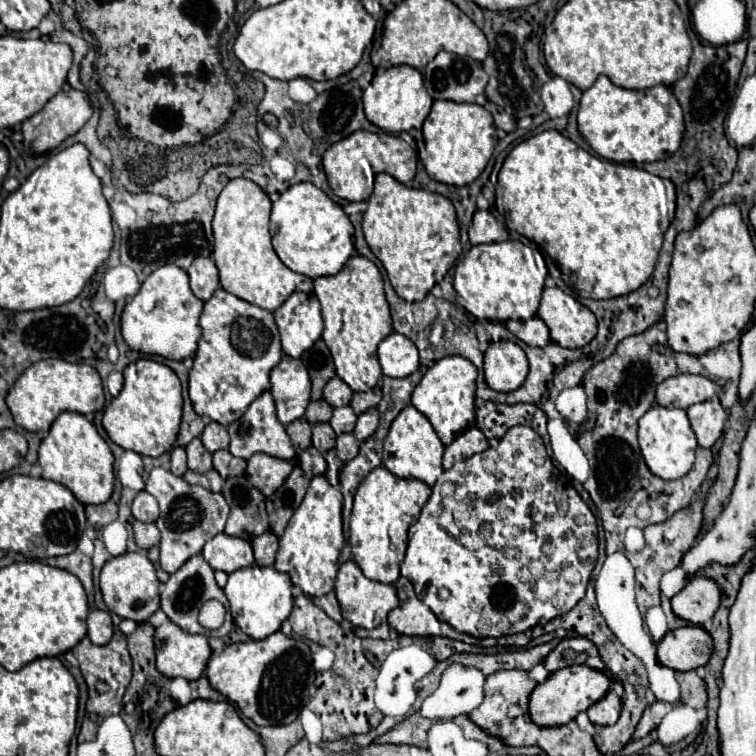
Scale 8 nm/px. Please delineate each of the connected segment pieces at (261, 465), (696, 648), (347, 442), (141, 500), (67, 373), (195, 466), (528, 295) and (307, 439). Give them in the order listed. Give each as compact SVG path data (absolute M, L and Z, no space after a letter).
M256 453L248 459L246 479L258 491L262 491L266 497L270 497L286 481L286 477L292 473L294 465L296 465L296 459L284 461L284 459L272 457L272 455Z
M696 625L668 631L656 643L656 659L674 671L692 671L708 663L712 655L712 637Z
M344 433L338 437L336 453L342 461L352 461L358 455L358 447L360 447L360 441L352 433Z
M140 491L132 503L132 515L134 519L138 521L144 521L144 523L152 523L158 519L160 515L160 509L158 509L158 503L152 495L148 495L148 491Z
M42 359L34 365L30 365L14 383L14 387L8 391L6 403L10 407L10 413L18 427L38 433L48 431L52 421L62 411L74 411L74 413L96 413L104 407L104 391L102 391L102 379L98 371L84 363L68 363L64 359Z
M192 439L186 447L188 453L188 469L196 473L206 473L212 469L212 453L202 445L200 439Z
M512 239L474 245L456 265L456 301L479 320L530 319L538 311L547 275L547 264L537 246L527 246Z
M304 417L290 423L286 427L286 431L288 431L288 437L292 439L292 445L298 455L300 455L300 451L306 451L312 445L312 427Z

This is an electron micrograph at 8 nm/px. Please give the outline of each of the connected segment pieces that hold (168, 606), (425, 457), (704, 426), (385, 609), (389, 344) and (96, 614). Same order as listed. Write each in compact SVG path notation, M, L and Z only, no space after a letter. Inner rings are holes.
M202 555L190 557L176 573L172 573L170 579L168 579L168 583L164 583L164 589L162 589L162 591L164 591L164 593L162 593L160 609L168 615L170 621L174 621L176 625L180 625L184 631L202 633L202 635L206 635L206 637L224 637L224 635L230 633L230 629L232 629L234 623L232 623L232 615L230 615L230 611L228 611L228 599L226 599L224 591L216 585L216 581L214 581L214 571L212 571L212 567L204 561ZM210 599L216 599L216 601L220 601L220 603L226 607L226 621L224 621L222 627L216 629L216 631L210 631L210 629L206 629L206 627L202 627L202 625L198 623L198 611L200 611L202 603L206 603L206 601L210 601Z
M408 405L392 421L392 427L390 427L390 431L388 431L386 439L384 439L382 463L396 477L420 479L420 481L424 481L428 485L434 485L434 481L444 473L444 469L442 469L442 453L444 453L444 445L438 439L438 435L434 431L434 427L430 425L430 421L414 405Z
M712 397L704 403L692 405L688 409L688 419L690 419L690 427L698 439L698 445L710 449L724 433L724 425L726 425L728 417L726 417L726 411L720 405L718 397Z
M346 561L346 563L340 565L334 591L336 591L336 597L338 597L338 601L340 601L344 621L350 621L354 627L374 629L374 627L378 627L378 625L386 619L386 615L398 605L396 587L394 587L392 583L380 583L380 581L366 579L364 573L360 571L360 567L358 567L354 561Z
M390 333L378 345L378 361L380 361L386 377L408 377L408 375L412 375L420 367L418 359L420 357L418 357L416 345L400 333Z
M94 609L88 615L88 637L94 645L104 645L112 639L114 635L114 627L112 627L112 619L110 613L106 611L98 611Z

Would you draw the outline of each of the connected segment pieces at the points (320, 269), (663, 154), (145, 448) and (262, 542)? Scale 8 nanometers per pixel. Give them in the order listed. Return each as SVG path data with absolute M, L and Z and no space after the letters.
M312 183L290 185L272 205L272 245L280 261L310 279L336 275L354 251L354 227L348 215L322 189Z
M606 75L582 93L578 107L578 131L586 143L604 159L616 163L648 163L670 157L682 143L682 109L664 85L644 91L616 87Z
M138 359L124 369L124 389L104 409L102 425L108 437L122 449L132 449L140 455L160 457L172 449L182 417L182 387L176 373L158 361Z
M266 531L264 535L258 535L256 539L252 539L252 549L254 549L256 565L272 567L276 553L278 553L278 537L274 533Z

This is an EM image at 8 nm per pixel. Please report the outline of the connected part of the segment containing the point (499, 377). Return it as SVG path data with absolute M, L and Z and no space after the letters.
M498 341L484 353L486 383L494 391L514 391L528 375L528 357L520 345L512 341Z

